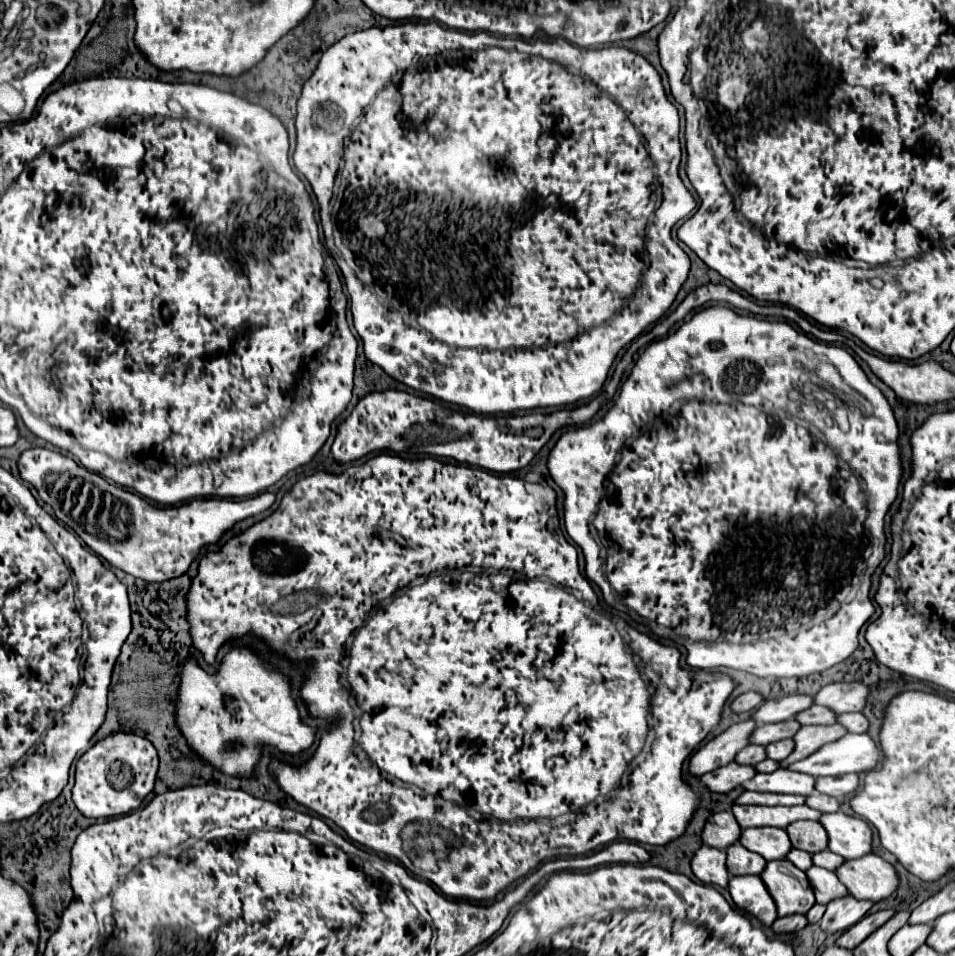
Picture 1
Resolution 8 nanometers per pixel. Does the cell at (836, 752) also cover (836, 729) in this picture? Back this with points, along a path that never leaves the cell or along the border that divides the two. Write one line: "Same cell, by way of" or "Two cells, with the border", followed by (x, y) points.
Two cells, with the border (798, 762), (798, 760), (811, 756), (818, 748), (823, 747), (824, 744), (829, 744), (834, 742), (834, 740), (843, 738), (844, 734), (847, 733)

